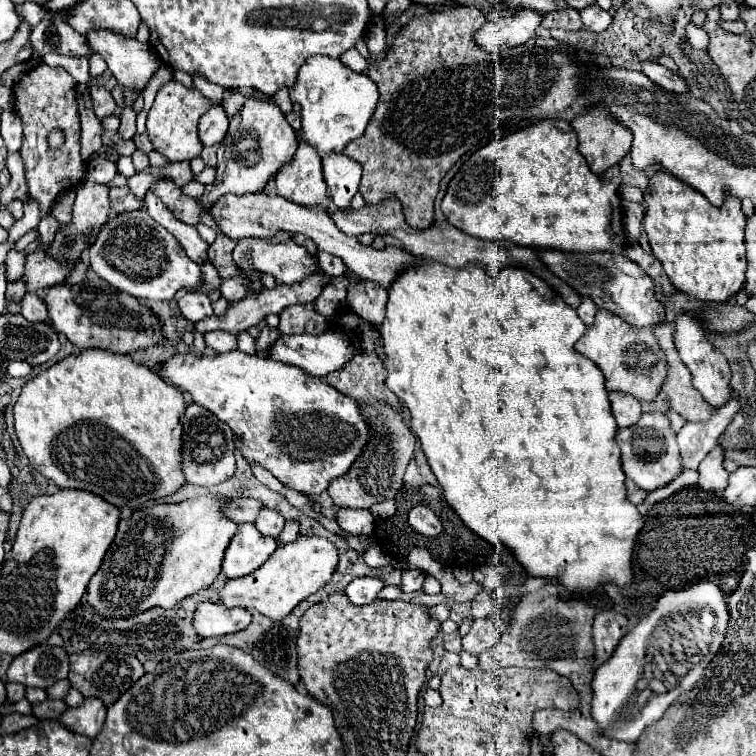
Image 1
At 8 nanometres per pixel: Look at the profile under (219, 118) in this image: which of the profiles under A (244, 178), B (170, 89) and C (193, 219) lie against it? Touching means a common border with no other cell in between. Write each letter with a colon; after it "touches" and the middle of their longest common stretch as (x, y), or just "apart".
A: touches (226, 132)
B: touches (197, 126)
C: apart

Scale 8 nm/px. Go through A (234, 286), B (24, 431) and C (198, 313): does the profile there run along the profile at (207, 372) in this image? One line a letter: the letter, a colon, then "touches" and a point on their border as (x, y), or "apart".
A: apart
B: touches (168, 383)
C: apart

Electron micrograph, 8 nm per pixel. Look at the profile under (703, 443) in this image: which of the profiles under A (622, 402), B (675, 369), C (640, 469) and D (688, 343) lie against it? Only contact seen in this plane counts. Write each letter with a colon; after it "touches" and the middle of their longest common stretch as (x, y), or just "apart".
A: apart
B: touches (705, 420)
C: touches (679, 451)
D: touches (726, 403)

